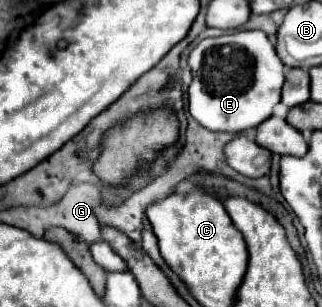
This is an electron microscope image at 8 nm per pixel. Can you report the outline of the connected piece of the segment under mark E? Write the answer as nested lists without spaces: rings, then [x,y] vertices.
[[[237,31],[219,37],[209,37],[197,43],[187,59],[193,79],[189,85],[189,113],[209,131],[243,133],[255,129],[273,115],[273,107],[281,101],[281,87],[285,77],[285,65],[275,53],[275,47],[263,31]]]

